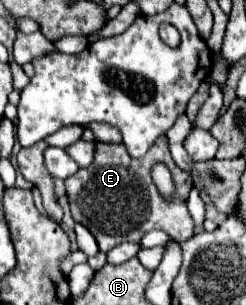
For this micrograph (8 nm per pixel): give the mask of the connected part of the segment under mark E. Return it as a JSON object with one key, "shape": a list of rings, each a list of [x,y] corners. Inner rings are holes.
{"shape":[[[166,136],[159,137],[147,155],[139,159],[129,157],[123,143],[111,145],[95,141],[95,163],[65,179],[71,215],[77,223],[85,225],[93,233],[101,253],[107,253],[125,241],[139,243],[141,237],[153,229],[163,229],[175,241],[187,241],[193,237],[193,221],[187,211],[187,197],[193,189],[193,179],[175,164],[167,141]],[[158,162],[165,163],[177,181],[177,197],[173,201],[161,199],[151,181],[151,167]],[[139,179],[143,181],[145,191],[139,191]]]}

